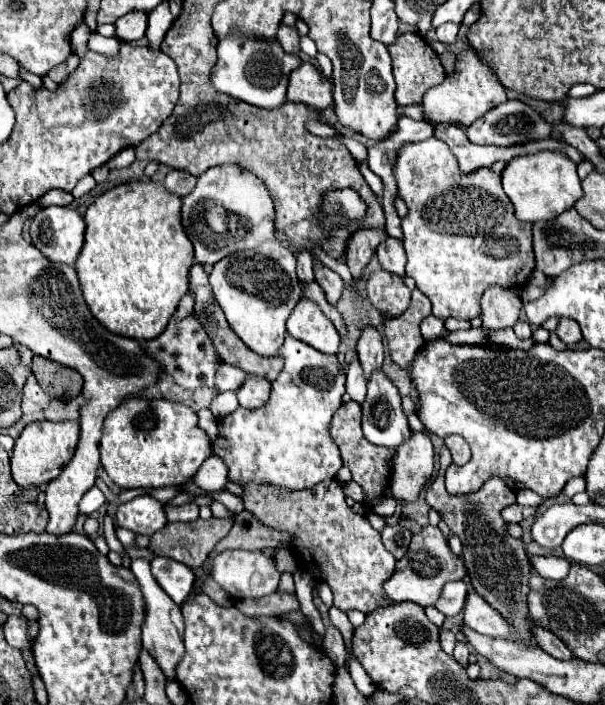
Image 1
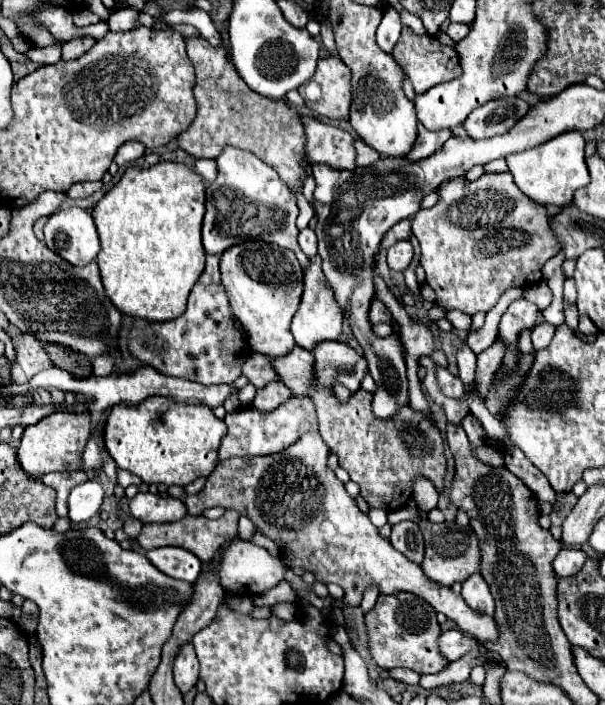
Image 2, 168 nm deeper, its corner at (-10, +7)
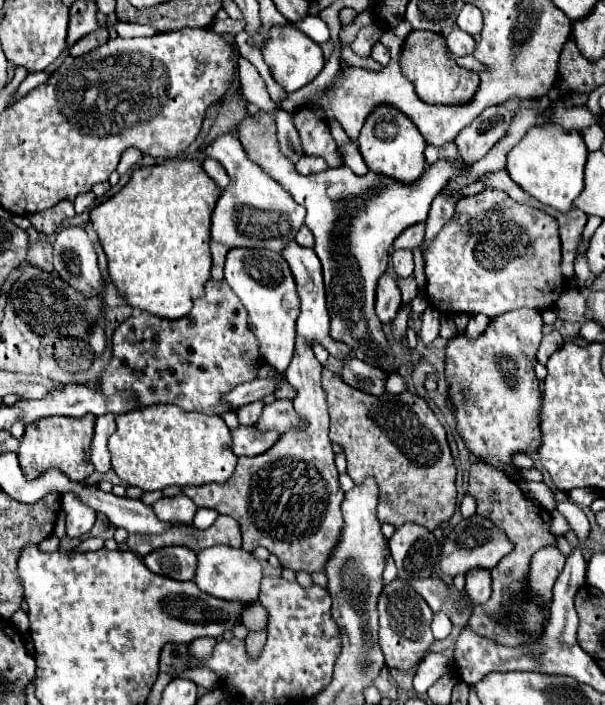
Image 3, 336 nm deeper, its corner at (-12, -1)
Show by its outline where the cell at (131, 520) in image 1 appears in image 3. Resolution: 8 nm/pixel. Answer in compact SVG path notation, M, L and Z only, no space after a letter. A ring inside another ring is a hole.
M186 495L162 497L152 505L152 509L160 521L172 521L172 523L192 523L196 513L196 505Z

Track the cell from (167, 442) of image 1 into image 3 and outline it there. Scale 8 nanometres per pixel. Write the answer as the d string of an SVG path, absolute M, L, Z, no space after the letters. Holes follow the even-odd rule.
M154 405L122 413L116 417L116 433L110 437L108 447L112 453L112 467L126 485L140 487L142 491L156 491L168 485L204 485L224 483L232 477L238 457L232 453L232 435L220 415L204 415L198 411L184 413L176 405Z

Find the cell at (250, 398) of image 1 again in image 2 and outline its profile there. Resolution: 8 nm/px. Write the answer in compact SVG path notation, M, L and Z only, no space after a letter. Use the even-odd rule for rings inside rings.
M270 381L270 385L258 389L256 397L254 397L254 407L260 411L272 411L278 405L282 405L286 399L290 399L290 389L286 385L282 385L282 381Z

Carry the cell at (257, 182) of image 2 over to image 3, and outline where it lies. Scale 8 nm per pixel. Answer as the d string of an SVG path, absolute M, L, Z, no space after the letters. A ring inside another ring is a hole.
M226 133L216 137L212 143L208 143L206 155L218 159L230 175L230 185L218 199L212 213L212 241L228 247L268 247L272 251L282 251L288 243L286 239L294 239L296 231L304 225L306 209L298 205L278 181L266 175L260 165L246 157L234 135Z

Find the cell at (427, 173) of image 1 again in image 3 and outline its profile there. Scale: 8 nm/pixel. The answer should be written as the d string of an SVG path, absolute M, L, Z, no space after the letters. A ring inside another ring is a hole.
M484 189L478 195L464 197L456 203L452 221L448 221L434 243L424 253L426 261L426 295L440 313L484 313L490 319L506 311L530 307L548 311L556 297L564 293L566 279L560 273L560 239L556 221L528 205L516 203L508 193Z

